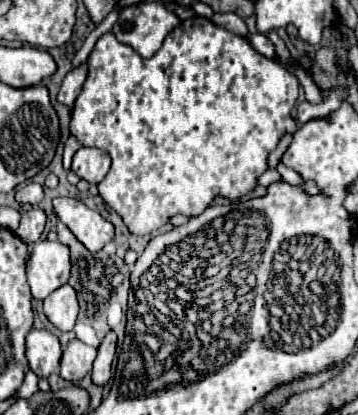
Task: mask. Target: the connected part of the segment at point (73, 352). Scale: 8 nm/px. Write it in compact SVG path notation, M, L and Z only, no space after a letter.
M74 339L64 347L60 359L60 377L66 381L80 381L86 373L92 371L96 359L96 349Z

